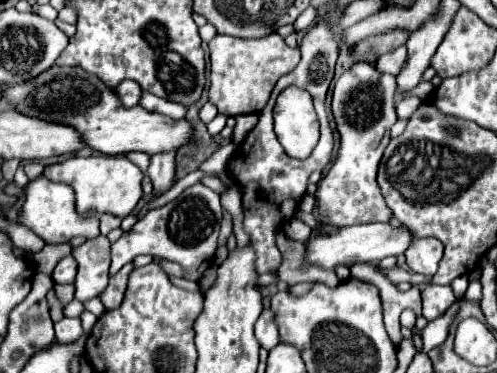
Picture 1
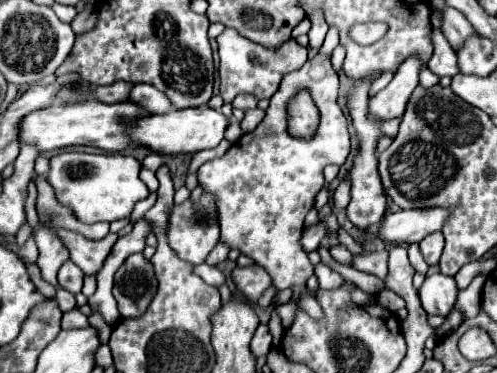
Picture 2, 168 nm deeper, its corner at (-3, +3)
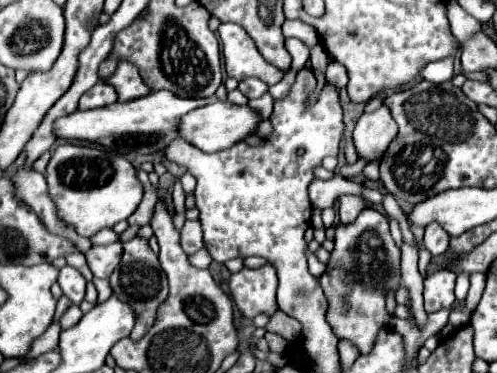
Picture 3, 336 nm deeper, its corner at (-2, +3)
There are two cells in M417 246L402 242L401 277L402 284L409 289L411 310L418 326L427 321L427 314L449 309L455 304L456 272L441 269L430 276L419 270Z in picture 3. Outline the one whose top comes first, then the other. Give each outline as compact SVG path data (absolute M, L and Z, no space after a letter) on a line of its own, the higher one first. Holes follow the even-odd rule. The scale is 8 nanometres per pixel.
M402 242L401 245L401 277L402 284L409 289L411 310L418 326L423 326L427 321L427 313L423 303L424 273L419 270L417 246Z
M441 269L430 276L425 276L423 282L423 303L426 313L449 309L455 304L456 272Z

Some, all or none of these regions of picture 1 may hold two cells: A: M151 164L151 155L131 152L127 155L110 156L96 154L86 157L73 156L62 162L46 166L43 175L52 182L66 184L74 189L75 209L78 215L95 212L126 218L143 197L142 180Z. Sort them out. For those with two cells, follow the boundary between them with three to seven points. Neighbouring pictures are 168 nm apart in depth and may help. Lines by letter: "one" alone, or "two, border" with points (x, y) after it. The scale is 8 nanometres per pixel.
A: two, border (127, 155), (135, 165), (144, 175)

